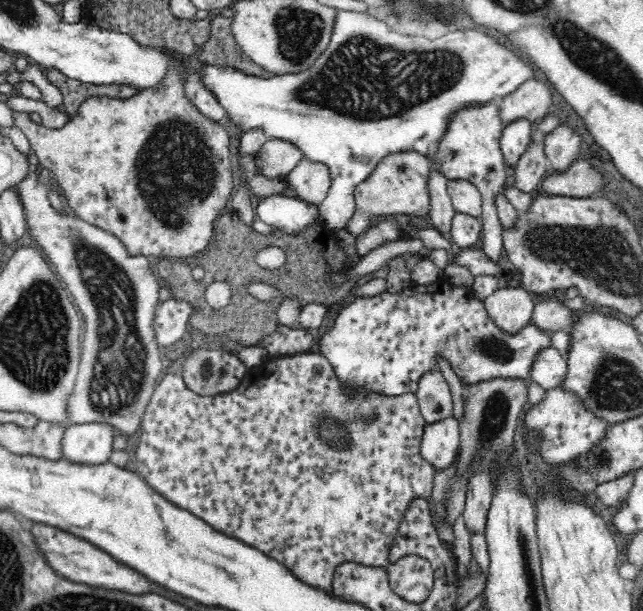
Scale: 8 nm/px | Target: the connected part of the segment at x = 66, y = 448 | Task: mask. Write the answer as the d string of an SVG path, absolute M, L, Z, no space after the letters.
M73 424L60 439L60 459L68 464L104 464L113 452L114 432L102 424Z

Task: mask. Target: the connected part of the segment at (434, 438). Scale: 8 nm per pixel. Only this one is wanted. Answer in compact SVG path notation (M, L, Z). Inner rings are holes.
M455 417L430 424L423 436L423 457L440 470L454 468L462 450L461 421Z

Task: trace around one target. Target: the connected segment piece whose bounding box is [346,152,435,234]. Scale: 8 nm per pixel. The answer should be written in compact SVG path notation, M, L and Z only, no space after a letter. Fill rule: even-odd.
M416 152L387 158L376 168L376 174L372 174L370 180L354 188L353 209L356 214L346 225L346 229L353 234L358 234L366 226L366 220L374 215L404 214L412 217L418 216L418 218L431 218L435 209L435 203L431 198L432 178L435 177L432 175L433 171L434 166L427 156Z

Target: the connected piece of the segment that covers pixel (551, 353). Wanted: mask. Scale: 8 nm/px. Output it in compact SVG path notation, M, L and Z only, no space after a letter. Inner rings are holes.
M557 349L543 350L534 362L531 380L546 391L554 390L565 385L568 374L568 361Z

